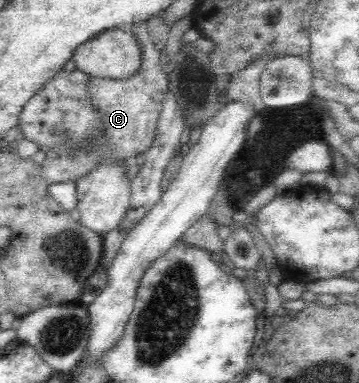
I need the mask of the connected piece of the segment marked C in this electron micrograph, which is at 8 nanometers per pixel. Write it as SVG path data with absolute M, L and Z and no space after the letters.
M135 24L131 29L140 38L143 45L143 64L137 74L126 79L115 80L90 76L85 83L86 101L94 116L96 116L96 143L81 139L73 141L73 137L63 131L62 135L47 150L41 162L43 178L51 183L81 180L89 176L95 168L108 162L121 164L133 161L135 156L141 156L151 148L160 113L163 110L163 100L167 98L168 73L161 66L161 53L153 46L143 24Z

